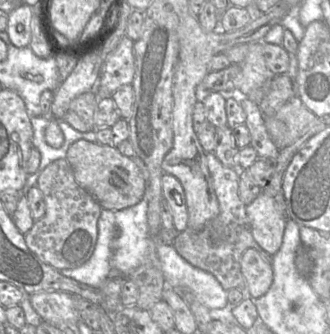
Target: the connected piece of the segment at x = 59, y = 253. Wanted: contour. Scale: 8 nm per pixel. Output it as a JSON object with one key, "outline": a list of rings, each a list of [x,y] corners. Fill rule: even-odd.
{"outline":[[[66,158],[50,163],[39,175],[37,187],[45,202],[44,216],[35,221],[25,235],[27,247],[42,262],[61,271],[74,269],[89,260],[98,238],[98,219],[101,206],[94,197],[75,180]]]}

